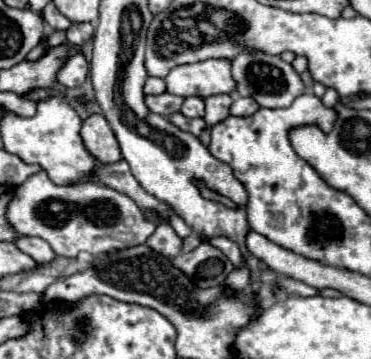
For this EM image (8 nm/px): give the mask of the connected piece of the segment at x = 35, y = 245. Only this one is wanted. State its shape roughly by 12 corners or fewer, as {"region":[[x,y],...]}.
{"region":[[20,236],[16,246],[36,262],[52,262],[54,250],[40,238]]}

